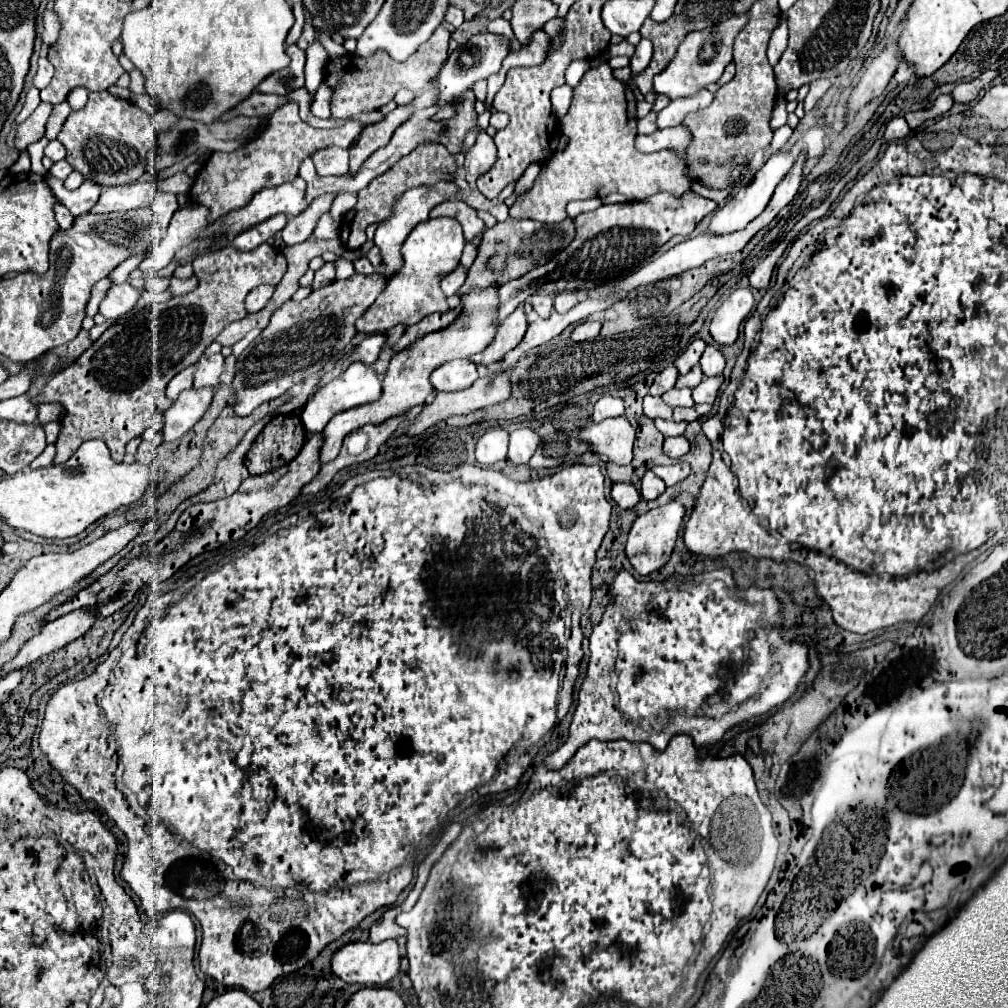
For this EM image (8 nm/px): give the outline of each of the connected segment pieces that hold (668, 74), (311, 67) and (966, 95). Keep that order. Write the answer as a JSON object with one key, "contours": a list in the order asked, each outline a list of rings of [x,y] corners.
{"contours":[[[[743,12],[711,28],[689,32],[679,44],[671,64],[653,78],[653,90],[657,94],[667,94],[671,100],[675,100],[681,96],[693,96],[695,92],[705,88],[705,84],[715,84],[721,78],[725,66],[733,60],[733,40],[737,32],[747,24],[747,20],[749,20],[749,12]]],[[[317,40],[313,44],[309,44],[305,52],[307,52],[305,90],[311,94],[311,98],[315,98],[315,92],[317,92],[317,88],[323,82],[323,76],[325,76],[325,64],[329,62],[329,54],[325,52],[325,48]]],[[[979,78],[971,80],[971,82],[961,82],[953,90],[953,98],[955,98],[955,102],[969,104],[969,102],[973,102],[981,94],[981,90],[983,90],[983,82]]]]}

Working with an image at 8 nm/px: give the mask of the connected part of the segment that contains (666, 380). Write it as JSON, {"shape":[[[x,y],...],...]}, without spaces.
{"shape":[[[671,364],[667,366],[663,372],[659,372],[651,384],[651,394],[653,396],[663,396],[667,390],[671,390],[675,386],[675,380],[677,380],[677,368]]]}

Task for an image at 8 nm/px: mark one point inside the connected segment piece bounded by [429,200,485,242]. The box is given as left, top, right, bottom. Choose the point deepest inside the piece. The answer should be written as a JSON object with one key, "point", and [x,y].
{"point":[463,213]}

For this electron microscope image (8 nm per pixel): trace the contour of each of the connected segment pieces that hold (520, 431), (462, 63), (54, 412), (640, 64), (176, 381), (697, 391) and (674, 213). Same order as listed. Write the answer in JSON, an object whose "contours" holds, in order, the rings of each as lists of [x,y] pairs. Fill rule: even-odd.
{"contours":[[[[517,428],[511,432],[507,458],[515,464],[527,464],[535,454],[541,438],[531,428]]],[[[475,34],[473,36],[473,44],[471,46],[459,46],[451,56],[449,60],[445,62],[445,66],[441,68],[439,76],[435,78],[437,86],[439,86],[439,102],[437,106],[441,106],[441,110],[437,112],[435,120],[443,120],[443,118],[451,118],[455,116],[455,106],[453,106],[453,100],[457,96],[461,96],[461,92],[465,92],[467,88],[471,88],[477,80],[485,80],[489,78],[491,74],[499,72],[501,68],[501,62],[503,58],[511,52],[511,40],[505,38],[505,36],[497,36],[497,34]]],[[[43,404],[39,406],[39,422],[41,424],[49,424],[59,420],[59,416],[63,416],[63,408],[59,408],[59,404]]],[[[643,38],[637,44],[637,50],[635,50],[633,58],[631,58],[631,70],[633,70],[633,74],[639,74],[639,72],[643,72],[647,68],[647,64],[651,60],[651,54],[653,54],[653,46],[651,46],[649,40]]],[[[189,366],[189,368],[185,368],[183,372],[179,372],[177,376],[171,378],[171,382],[167,384],[167,396],[171,400],[177,400],[177,396],[179,396],[181,390],[187,390],[187,388],[193,386],[193,370],[195,368]]],[[[713,376],[713,378],[703,378],[699,386],[693,388],[693,400],[695,404],[713,404],[719,392],[719,386],[723,384],[723,376]]],[[[667,192],[653,194],[641,202],[623,202],[623,204],[603,204],[593,212],[579,214],[575,222],[575,240],[563,248],[559,254],[557,266],[533,268],[525,276],[501,284],[497,290],[499,296],[499,314],[497,322],[501,324],[513,308],[523,304],[523,300],[535,292],[561,292],[561,290],[593,290],[607,282],[617,282],[635,268],[641,268],[647,258],[651,258],[669,238],[675,234],[689,236],[703,216],[713,212],[717,202],[707,200],[695,192],[685,192],[673,196]]]]}

